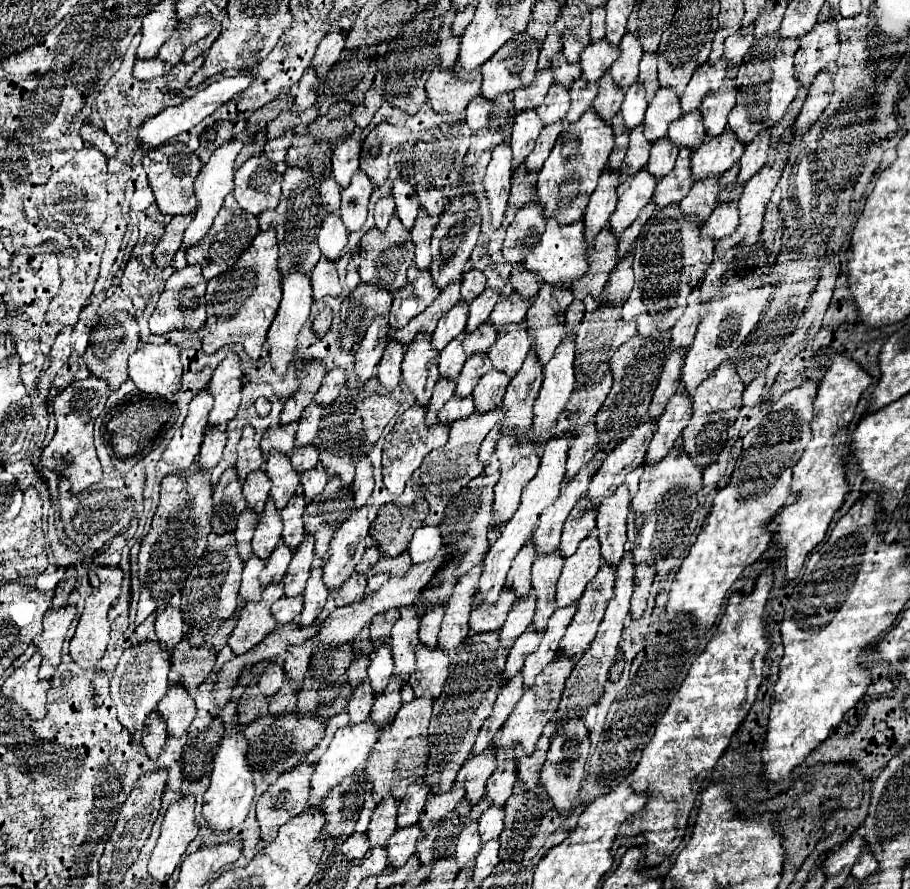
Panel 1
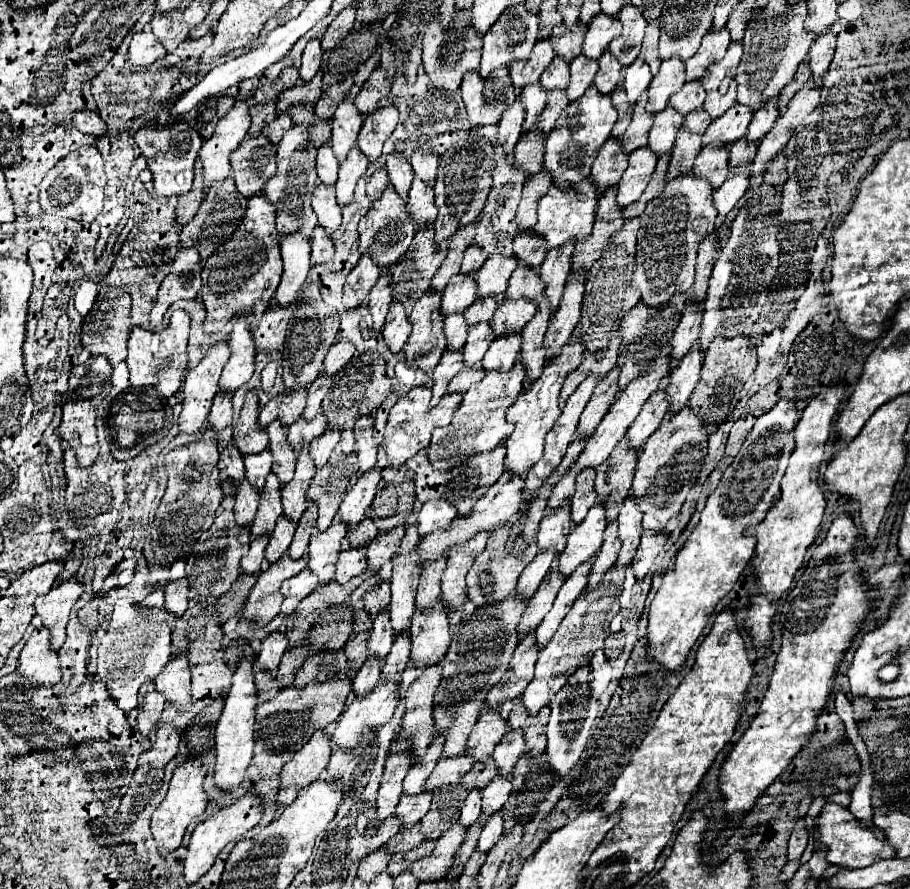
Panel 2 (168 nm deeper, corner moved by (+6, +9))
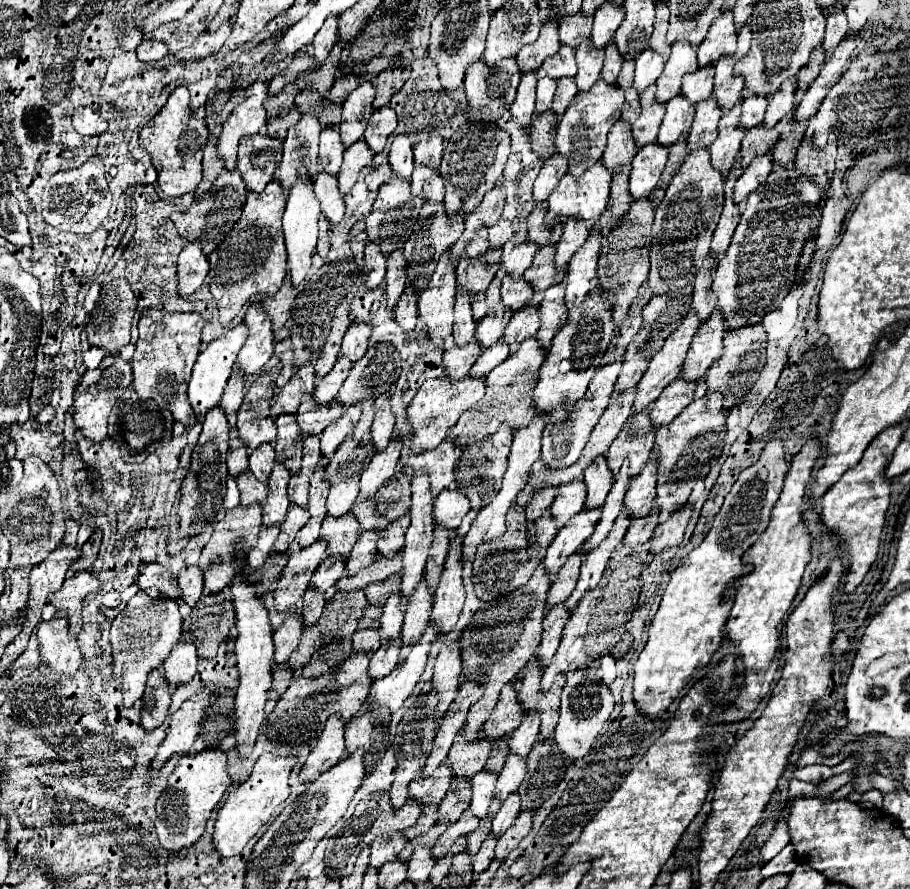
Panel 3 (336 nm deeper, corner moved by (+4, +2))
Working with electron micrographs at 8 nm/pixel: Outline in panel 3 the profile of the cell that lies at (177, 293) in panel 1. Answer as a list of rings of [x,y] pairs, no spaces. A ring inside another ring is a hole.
[[[188,242],[178,258],[178,292],[180,296],[190,296],[192,292],[196,292],[206,274],[208,274],[208,256],[202,252],[200,242]]]

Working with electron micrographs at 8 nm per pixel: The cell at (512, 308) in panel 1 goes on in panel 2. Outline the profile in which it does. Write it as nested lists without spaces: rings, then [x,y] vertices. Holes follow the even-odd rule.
[[[518,265],[508,281],[508,289],[502,295],[502,301],[508,299],[530,299],[536,301],[542,295],[542,281],[538,277],[538,273],[526,265]]]

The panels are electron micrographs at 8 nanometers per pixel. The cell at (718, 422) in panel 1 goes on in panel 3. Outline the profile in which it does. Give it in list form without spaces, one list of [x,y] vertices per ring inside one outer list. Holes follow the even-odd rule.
[[[762,322],[754,326],[742,326],[742,328],[730,330],[726,332],[726,338],[724,338],[722,356],[708,370],[708,378],[706,378],[708,392],[722,392],[726,398],[724,408],[732,410],[736,402],[742,400],[750,392],[750,388],[756,384],[764,364],[766,364],[766,330],[762,328]]]

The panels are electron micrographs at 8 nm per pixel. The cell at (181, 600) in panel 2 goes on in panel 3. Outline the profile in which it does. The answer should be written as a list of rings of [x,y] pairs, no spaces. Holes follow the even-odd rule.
[[[196,564],[188,566],[188,568],[182,568],[180,576],[178,576],[178,584],[182,588],[182,600],[186,604],[194,606],[202,596],[202,586],[204,586],[202,570]]]

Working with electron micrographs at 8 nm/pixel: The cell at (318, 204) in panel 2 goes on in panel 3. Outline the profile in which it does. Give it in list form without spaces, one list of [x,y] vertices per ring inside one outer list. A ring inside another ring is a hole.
[[[320,172],[314,180],[314,192],[322,204],[322,212],[332,224],[338,224],[344,216],[344,196],[338,190],[338,180],[326,172]]]

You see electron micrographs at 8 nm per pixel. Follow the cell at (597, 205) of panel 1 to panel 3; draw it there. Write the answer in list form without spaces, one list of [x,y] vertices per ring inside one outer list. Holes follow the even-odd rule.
[[[618,120],[614,128],[608,132],[608,144],[602,162],[604,166],[608,166],[608,170],[616,170],[624,164],[630,164],[634,156],[636,156],[636,144],[632,140],[632,128],[630,124]]]

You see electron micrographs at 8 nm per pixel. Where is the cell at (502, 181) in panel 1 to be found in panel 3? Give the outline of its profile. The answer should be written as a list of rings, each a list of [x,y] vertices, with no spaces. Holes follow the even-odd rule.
[[[528,72],[522,76],[522,82],[518,86],[516,92],[516,100],[510,106],[510,112],[516,120],[516,124],[524,124],[530,126],[532,118],[534,118],[534,102],[536,102],[536,82],[538,82],[538,74],[536,72]]]

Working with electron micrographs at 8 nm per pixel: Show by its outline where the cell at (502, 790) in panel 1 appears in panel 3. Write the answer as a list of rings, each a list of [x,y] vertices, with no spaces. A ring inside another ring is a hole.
[[[532,708],[524,714],[524,720],[522,724],[514,730],[512,738],[508,740],[510,744],[510,752],[516,752],[518,756],[528,756],[530,748],[534,746],[536,738],[538,738],[538,732],[540,732],[540,716],[538,716],[538,710]]]

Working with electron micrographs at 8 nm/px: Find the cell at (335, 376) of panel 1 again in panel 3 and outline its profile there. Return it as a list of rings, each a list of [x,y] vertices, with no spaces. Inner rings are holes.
[[[358,320],[352,322],[344,334],[340,356],[348,356],[352,362],[360,360],[366,354],[368,338],[370,338],[370,324],[364,324]]]

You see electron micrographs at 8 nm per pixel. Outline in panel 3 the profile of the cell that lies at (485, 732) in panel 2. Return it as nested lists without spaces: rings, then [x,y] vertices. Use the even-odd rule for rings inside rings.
[[[508,682],[504,684],[498,704],[492,710],[490,718],[484,722],[482,730],[488,732],[490,740],[504,738],[506,734],[514,732],[520,726],[522,716],[524,716],[524,706],[518,700],[518,688],[514,682]]]

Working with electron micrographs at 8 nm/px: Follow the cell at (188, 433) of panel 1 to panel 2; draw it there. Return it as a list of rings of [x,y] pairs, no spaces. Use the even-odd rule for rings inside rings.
[[[226,341],[218,343],[208,351],[208,355],[188,373],[184,381],[184,401],[180,413],[180,433],[194,435],[202,429],[212,399],[218,393],[218,379],[228,361],[228,345]]]

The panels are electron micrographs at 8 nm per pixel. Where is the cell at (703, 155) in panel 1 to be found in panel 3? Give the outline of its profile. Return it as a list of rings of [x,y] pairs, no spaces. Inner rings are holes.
[[[750,92],[744,98],[744,102],[742,102],[742,126],[746,130],[750,130],[750,128],[762,124],[764,122],[764,114],[766,114],[766,106],[768,106],[766,96]]]

